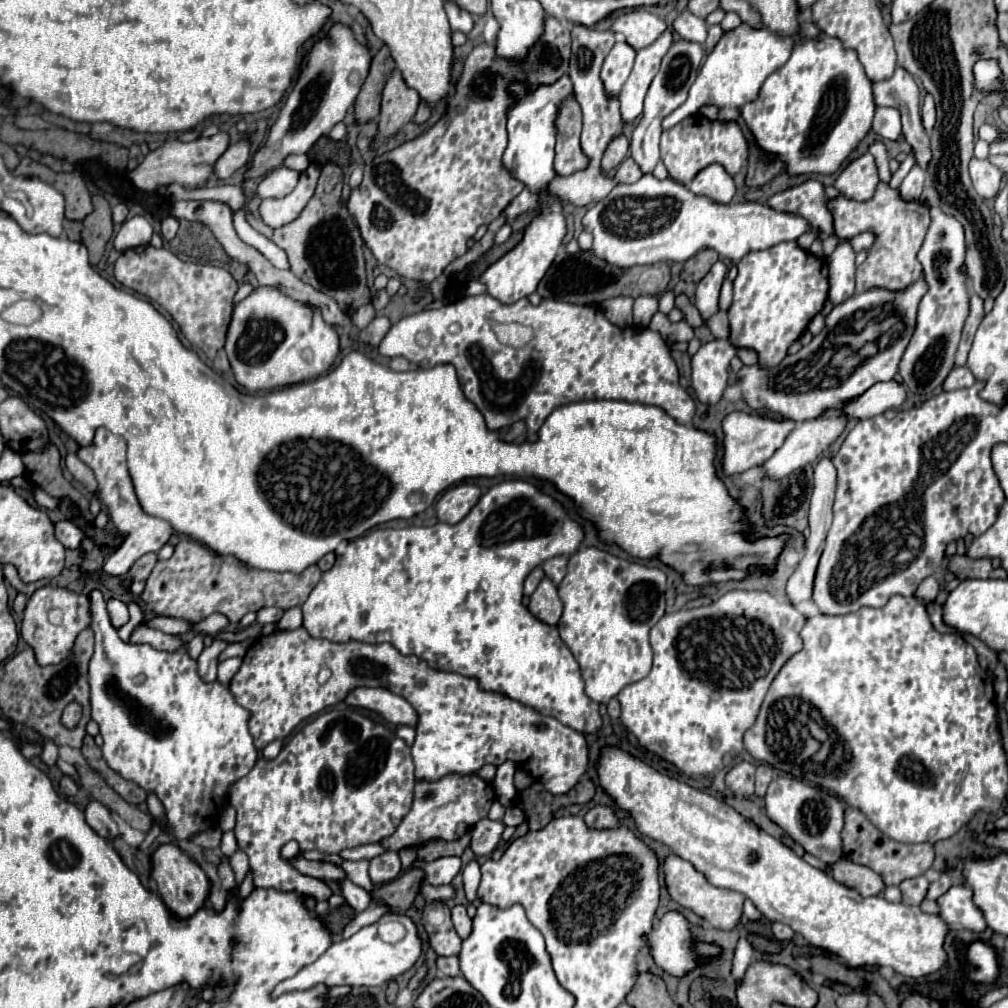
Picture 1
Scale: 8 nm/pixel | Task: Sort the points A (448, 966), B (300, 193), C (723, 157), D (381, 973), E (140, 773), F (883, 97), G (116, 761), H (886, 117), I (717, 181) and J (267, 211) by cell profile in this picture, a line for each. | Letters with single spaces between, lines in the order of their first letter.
A
B J
C
D
E G
F
H
I

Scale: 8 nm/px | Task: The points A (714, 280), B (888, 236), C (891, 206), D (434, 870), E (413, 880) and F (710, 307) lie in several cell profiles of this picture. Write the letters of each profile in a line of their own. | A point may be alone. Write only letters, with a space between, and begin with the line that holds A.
A F
B C
D
E

